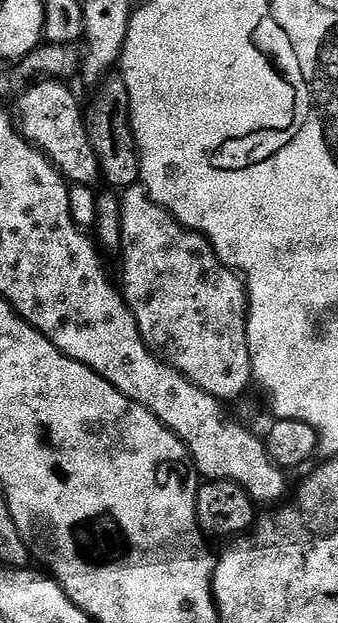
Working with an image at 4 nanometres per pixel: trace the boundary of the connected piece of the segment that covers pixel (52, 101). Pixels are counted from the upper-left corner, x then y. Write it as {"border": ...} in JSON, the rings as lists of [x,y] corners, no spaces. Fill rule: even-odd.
{"border":[[[43,78],[32,83],[18,97],[17,124],[24,138],[51,159],[64,180],[71,184],[95,186],[100,183],[101,173],[97,154],[89,142],[85,108],[82,103],[79,105],[78,98],[66,86],[62,79]]]}

